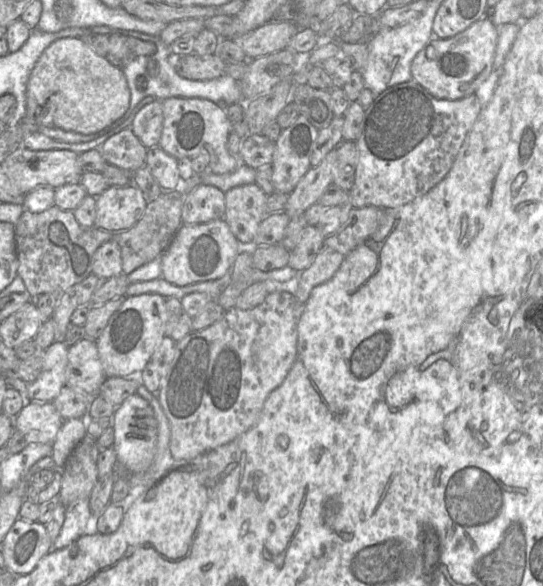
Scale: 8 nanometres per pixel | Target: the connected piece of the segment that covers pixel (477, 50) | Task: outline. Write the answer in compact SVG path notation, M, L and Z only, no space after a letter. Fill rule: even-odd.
M488 17L453 37L433 37L411 63L412 80L436 98L454 100L472 95L494 69L497 40L497 26Z

